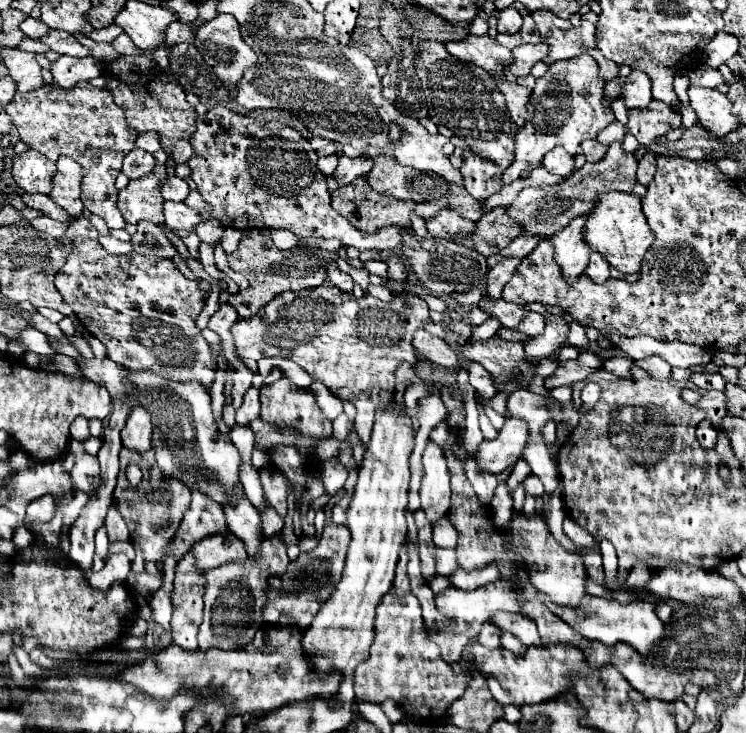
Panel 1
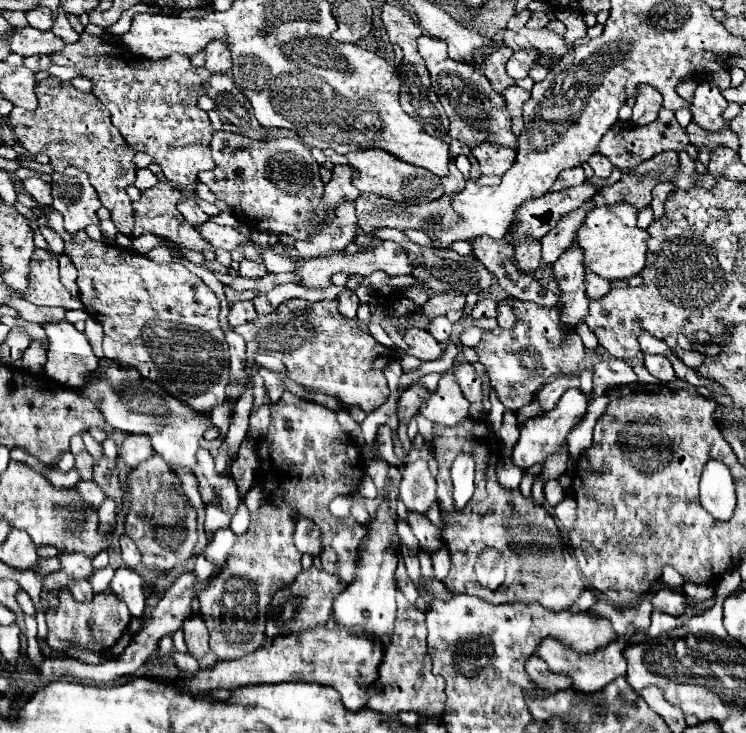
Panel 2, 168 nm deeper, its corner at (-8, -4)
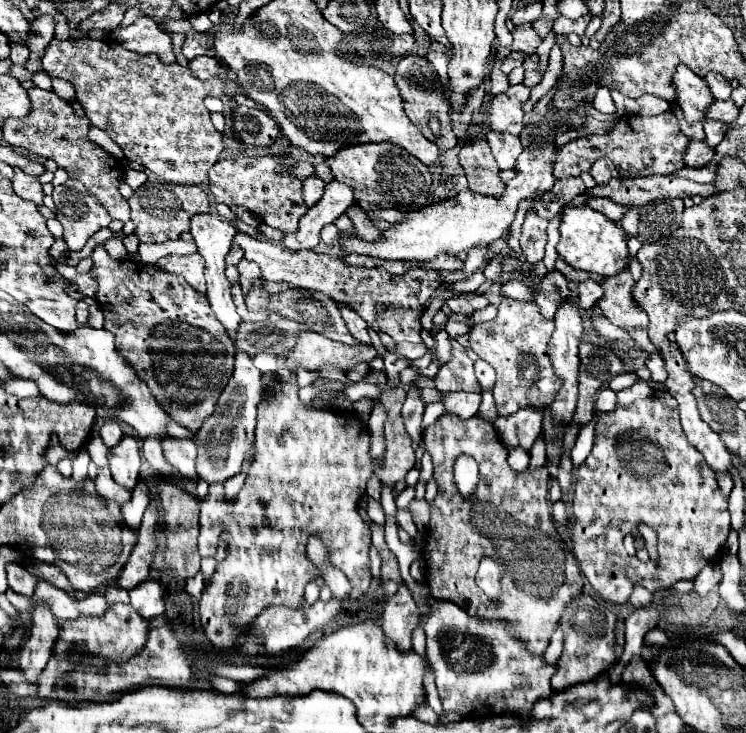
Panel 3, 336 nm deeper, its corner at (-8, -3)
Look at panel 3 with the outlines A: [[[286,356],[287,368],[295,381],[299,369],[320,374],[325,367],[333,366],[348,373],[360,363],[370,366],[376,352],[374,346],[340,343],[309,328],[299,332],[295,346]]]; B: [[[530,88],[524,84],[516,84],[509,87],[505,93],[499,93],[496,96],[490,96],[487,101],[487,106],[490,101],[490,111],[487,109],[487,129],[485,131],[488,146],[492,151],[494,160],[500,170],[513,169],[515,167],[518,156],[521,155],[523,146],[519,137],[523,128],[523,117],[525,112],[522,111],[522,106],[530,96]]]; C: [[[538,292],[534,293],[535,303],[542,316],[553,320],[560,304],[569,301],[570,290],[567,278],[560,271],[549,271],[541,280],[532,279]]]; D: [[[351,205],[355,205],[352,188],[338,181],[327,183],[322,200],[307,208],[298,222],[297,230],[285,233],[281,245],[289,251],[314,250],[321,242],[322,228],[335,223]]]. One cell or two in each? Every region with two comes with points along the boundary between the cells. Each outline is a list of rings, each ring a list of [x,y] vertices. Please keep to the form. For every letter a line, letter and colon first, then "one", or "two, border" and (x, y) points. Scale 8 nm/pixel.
A: one
B: two, border (487, 129), (506, 131), (518, 136)
C: one
D: one

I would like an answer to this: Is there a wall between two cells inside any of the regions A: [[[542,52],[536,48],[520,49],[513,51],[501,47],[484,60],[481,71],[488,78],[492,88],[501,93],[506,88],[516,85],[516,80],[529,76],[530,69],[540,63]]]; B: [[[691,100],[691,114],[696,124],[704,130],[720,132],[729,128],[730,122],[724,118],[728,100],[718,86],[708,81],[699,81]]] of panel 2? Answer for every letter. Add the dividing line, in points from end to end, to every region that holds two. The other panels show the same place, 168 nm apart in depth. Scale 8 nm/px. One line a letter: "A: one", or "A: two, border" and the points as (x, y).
A: two, border (513, 51), (504, 66), (505, 71), (515, 80)
B: one

